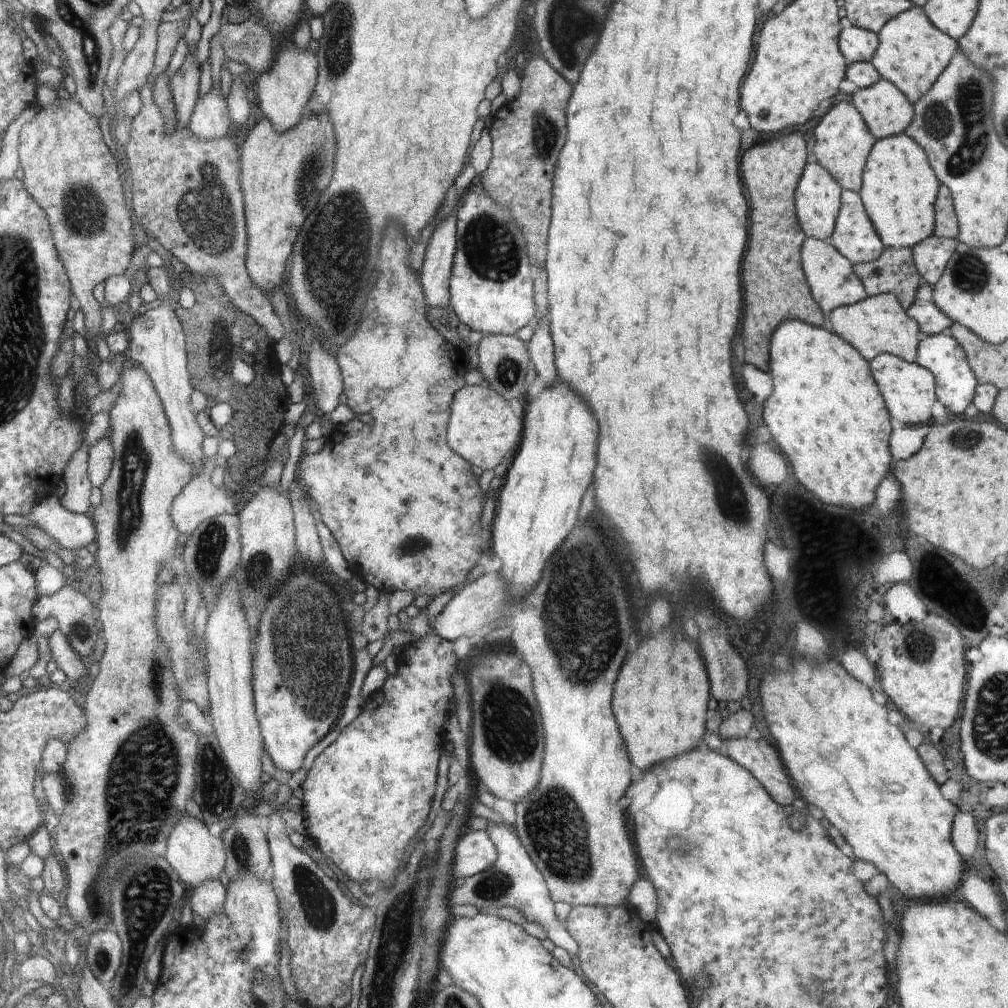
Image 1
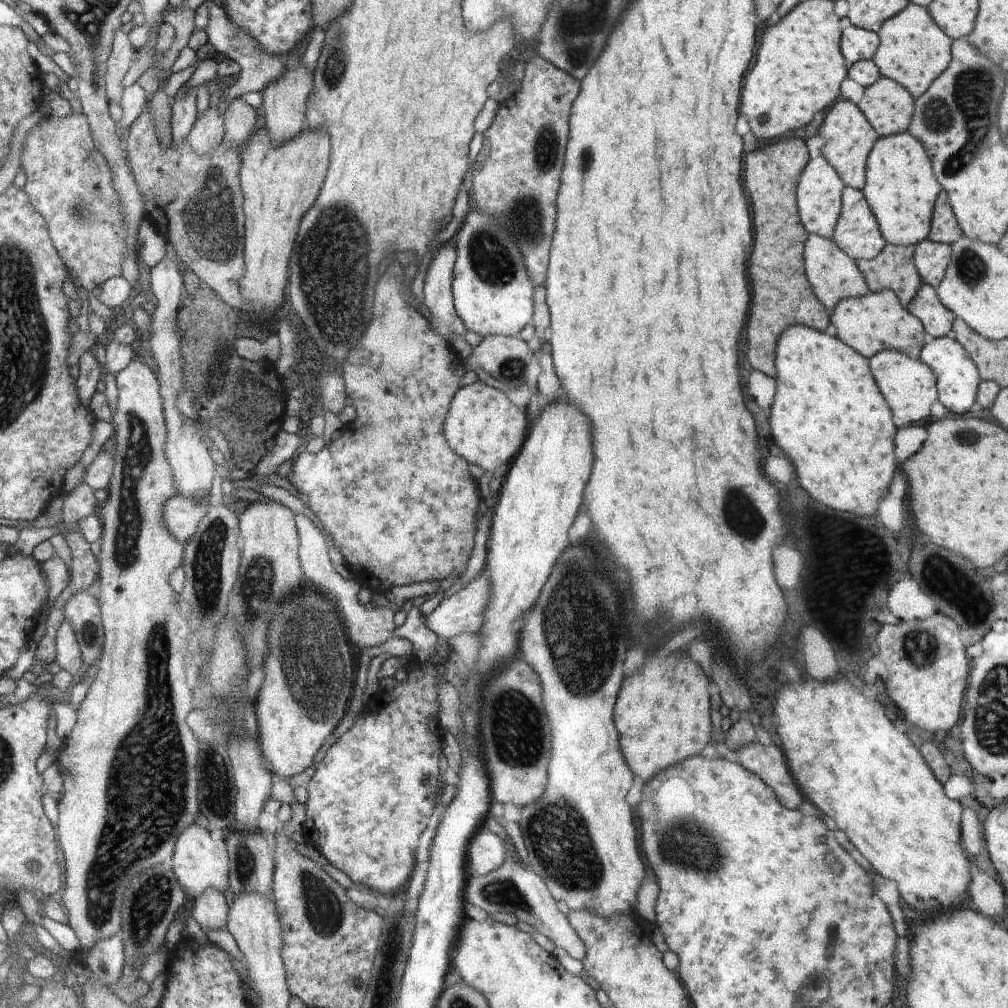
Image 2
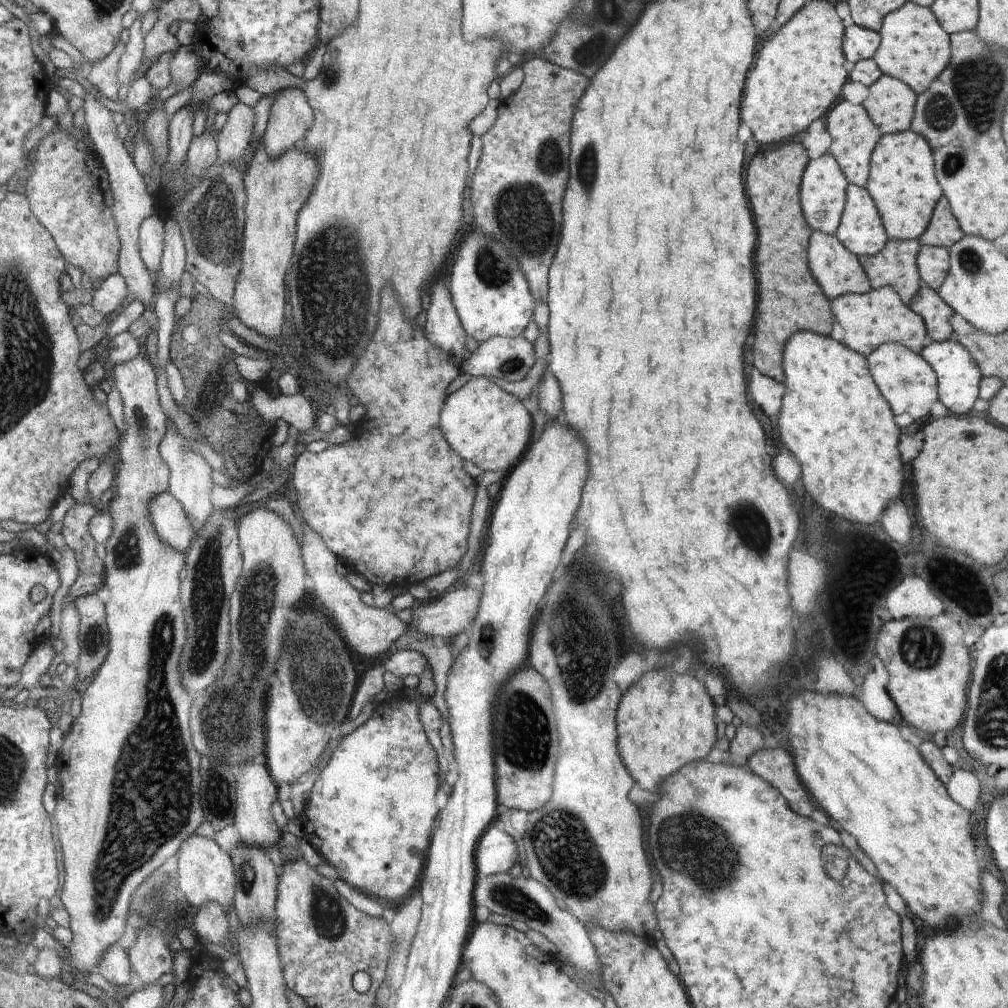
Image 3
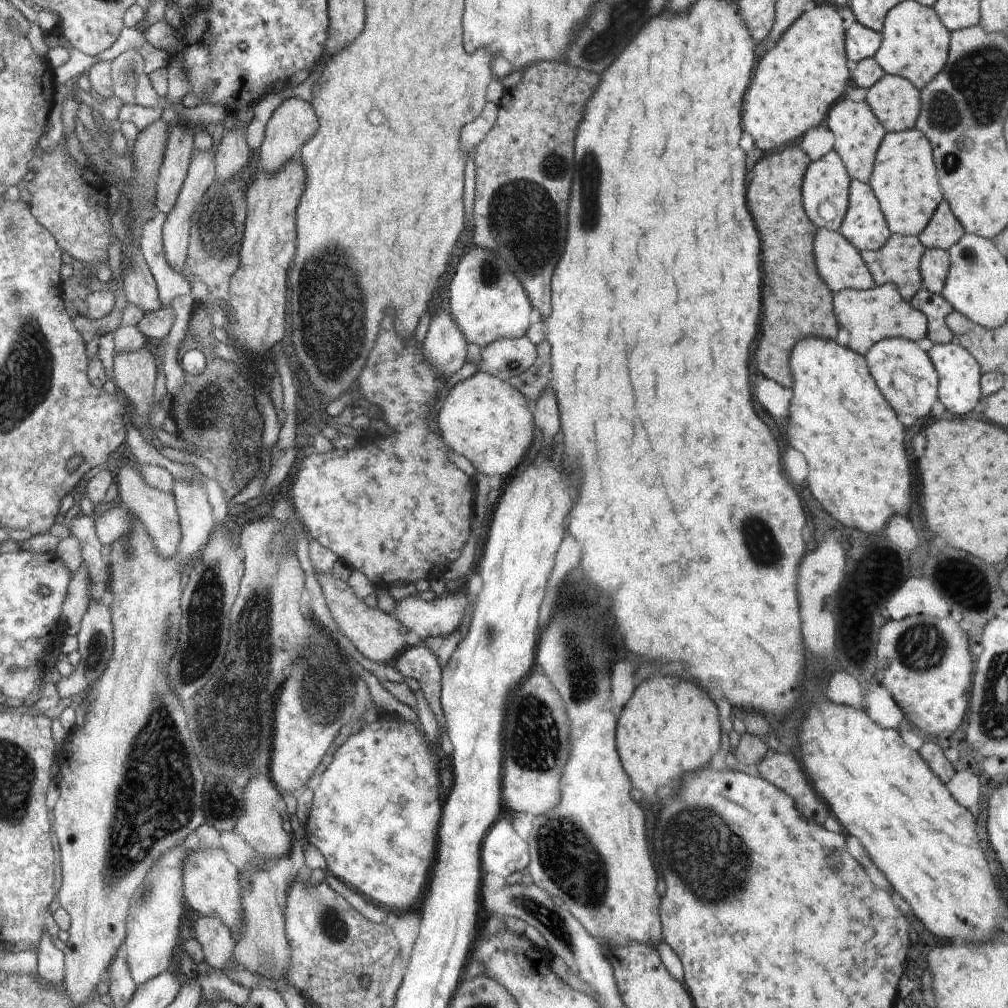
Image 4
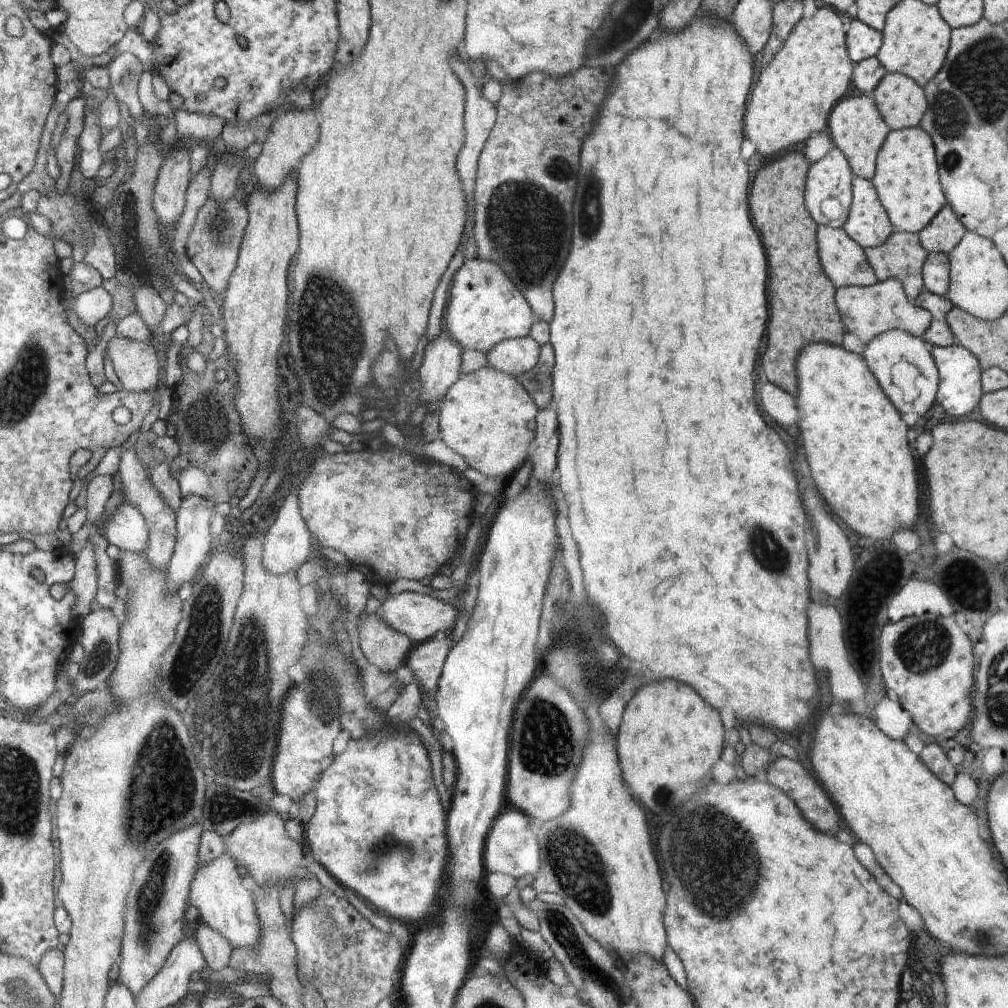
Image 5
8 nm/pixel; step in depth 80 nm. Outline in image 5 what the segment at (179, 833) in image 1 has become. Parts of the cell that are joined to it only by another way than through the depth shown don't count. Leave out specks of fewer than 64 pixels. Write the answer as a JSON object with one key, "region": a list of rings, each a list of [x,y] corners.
{"region":[[[226,851],[211,862],[199,866],[190,886],[190,905],[198,909],[200,917],[234,947],[254,947],[260,937],[260,926],[254,905],[254,894],[243,879],[234,860]]]}

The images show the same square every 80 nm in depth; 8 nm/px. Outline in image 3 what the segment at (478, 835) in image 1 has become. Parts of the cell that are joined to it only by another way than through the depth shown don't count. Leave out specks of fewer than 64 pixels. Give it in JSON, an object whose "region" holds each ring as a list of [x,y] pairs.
{"region":[[[490,826],[478,842],[478,876],[508,874],[522,860],[518,842],[498,826]]]}

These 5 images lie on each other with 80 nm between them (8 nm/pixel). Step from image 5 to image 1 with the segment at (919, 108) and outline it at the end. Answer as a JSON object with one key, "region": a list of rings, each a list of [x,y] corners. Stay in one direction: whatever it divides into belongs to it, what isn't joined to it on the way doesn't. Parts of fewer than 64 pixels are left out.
{"region":[[[888,80],[858,90],[849,101],[861,112],[876,139],[905,133],[914,118],[914,108],[906,94]]]}

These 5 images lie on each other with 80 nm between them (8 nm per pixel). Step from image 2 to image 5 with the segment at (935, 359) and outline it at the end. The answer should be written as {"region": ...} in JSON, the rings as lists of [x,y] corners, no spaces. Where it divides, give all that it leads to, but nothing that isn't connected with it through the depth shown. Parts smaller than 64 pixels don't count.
{"region":[[[955,344],[948,347],[934,346],[932,358],[939,372],[940,383],[937,391],[937,403],[941,404],[950,417],[966,416],[979,406],[983,391],[981,369],[978,360],[966,348]]]}

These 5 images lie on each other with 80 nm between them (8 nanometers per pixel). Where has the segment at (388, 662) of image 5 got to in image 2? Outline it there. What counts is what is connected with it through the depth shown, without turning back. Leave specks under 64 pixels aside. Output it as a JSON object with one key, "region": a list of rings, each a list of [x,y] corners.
{"region":[[[297,514],[296,523],[301,536],[302,570],[306,573],[308,585],[326,594],[338,605],[339,612],[347,620],[346,626],[350,626],[350,640],[362,649],[378,646],[392,638],[392,633],[396,628],[394,618],[398,617],[396,612],[392,611],[390,607],[364,608],[364,605],[358,602],[358,590],[361,584],[354,579],[346,580],[336,573],[328,557],[323,532],[306,515]]]}

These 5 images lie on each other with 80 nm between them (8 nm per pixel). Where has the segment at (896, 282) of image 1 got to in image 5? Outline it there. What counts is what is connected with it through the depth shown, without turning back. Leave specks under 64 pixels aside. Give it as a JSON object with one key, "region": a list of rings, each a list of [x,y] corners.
{"region":[[[895,231],[882,244],[873,248],[868,248],[865,252],[869,256],[870,266],[876,272],[877,281],[885,282],[890,278],[896,278],[902,282],[906,296],[910,302],[915,302],[916,298],[925,290],[922,268],[928,258],[928,252],[922,247],[918,233]]]}

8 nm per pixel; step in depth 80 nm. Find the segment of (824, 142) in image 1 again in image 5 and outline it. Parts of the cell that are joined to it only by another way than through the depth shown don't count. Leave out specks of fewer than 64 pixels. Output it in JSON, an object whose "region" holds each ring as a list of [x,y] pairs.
{"region":[[[853,93],[846,100],[838,102],[830,114],[829,124],[829,134],[835,146],[838,146],[842,150],[842,154],[849,160],[854,177],[871,180],[876,173],[877,156],[881,151],[882,144],[891,132],[888,124],[882,118],[881,112],[878,111],[873,94]]]}

